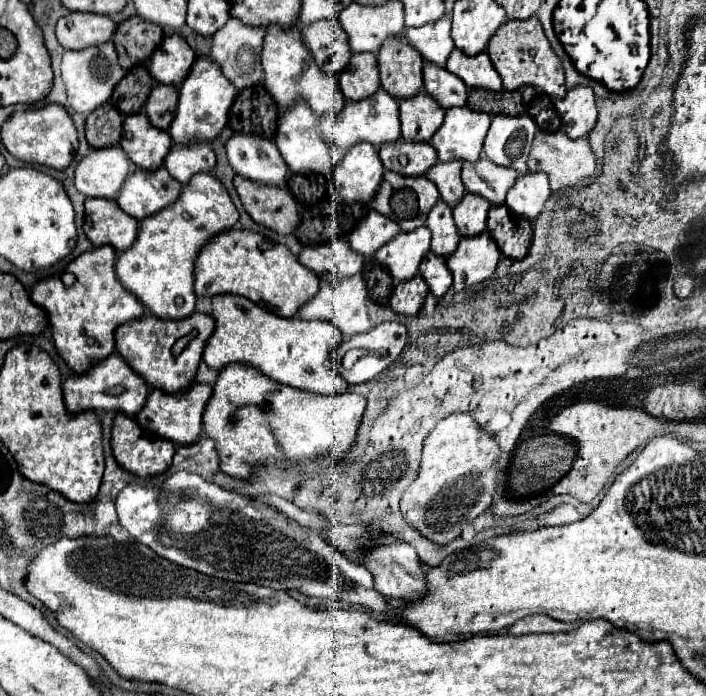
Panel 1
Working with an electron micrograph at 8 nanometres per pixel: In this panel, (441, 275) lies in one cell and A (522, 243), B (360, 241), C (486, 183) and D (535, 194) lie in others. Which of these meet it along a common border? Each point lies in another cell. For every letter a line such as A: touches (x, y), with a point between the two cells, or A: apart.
A: apart
B: apart
C: apart
D: apart

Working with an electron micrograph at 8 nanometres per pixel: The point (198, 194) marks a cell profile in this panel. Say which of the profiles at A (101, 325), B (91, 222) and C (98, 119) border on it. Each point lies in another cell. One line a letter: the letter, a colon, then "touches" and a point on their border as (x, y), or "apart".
A: touches (125, 287)
B: touches (133, 240)
C: apart

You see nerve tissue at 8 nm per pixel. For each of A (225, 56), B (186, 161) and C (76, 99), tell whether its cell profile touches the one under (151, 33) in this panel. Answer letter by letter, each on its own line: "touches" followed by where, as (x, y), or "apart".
A: apart
B: apart
C: touches (117, 56)

